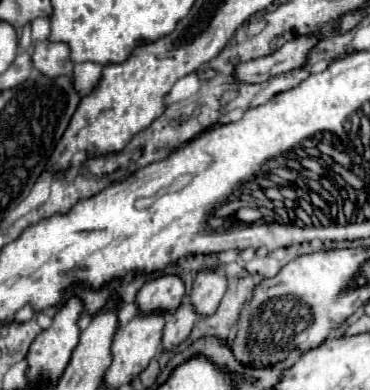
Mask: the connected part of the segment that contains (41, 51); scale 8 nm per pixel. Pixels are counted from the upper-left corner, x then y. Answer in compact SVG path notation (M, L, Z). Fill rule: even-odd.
M53 41L35 43L31 61L33 67L47 77L61 77L73 71L73 63L69 59L69 47L65 43L53 43Z

